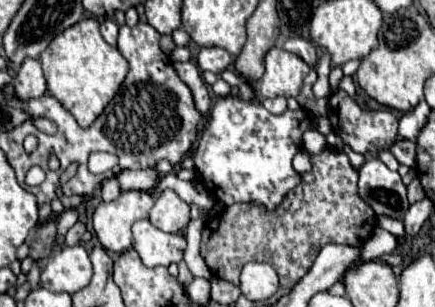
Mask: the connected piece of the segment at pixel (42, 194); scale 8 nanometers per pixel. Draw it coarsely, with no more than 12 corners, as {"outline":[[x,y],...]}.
{"outline":[[47,175],[39,187],[27,191],[37,197],[37,205],[59,197],[59,177]]}

